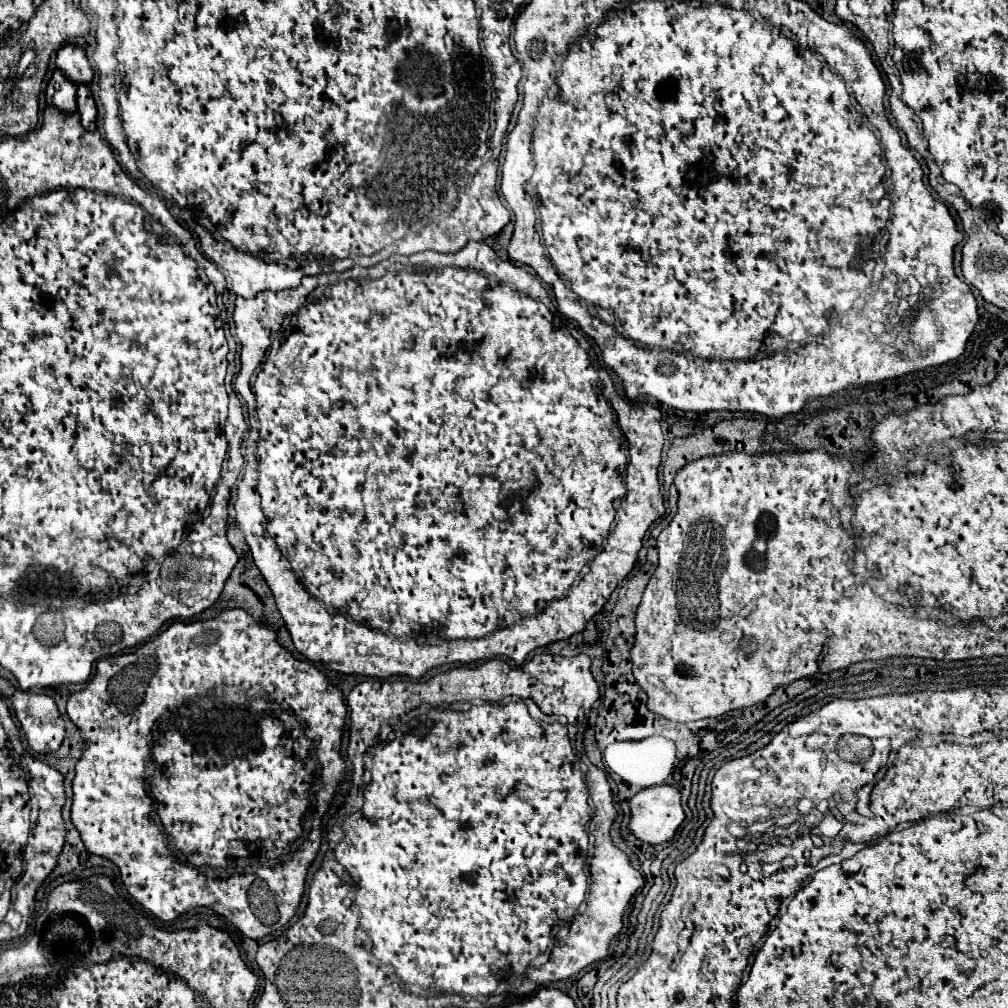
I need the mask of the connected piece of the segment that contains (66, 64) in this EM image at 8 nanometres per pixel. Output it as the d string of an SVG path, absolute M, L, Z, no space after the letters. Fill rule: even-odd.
M63 47L57 53L57 69L73 83L73 85L89 85L93 71L81 47Z

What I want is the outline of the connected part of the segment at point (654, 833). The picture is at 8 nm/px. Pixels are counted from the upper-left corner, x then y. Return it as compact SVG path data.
M673 785L647 787L647 789L639 791L629 801L629 805L631 805L631 823L629 823L629 829L633 831L635 837L639 837L641 841L645 841L649 845L667 843L669 839L673 839L673 835L677 833L679 825L685 821L685 813L683 813L683 805L681 805L681 793Z

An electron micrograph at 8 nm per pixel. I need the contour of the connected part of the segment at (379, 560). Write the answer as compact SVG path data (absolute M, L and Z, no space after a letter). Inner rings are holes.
M469 241L469 243L467 243L467 245L465 245L465 247L463 247L463 249L461 249L461 251L459 251L459 253L453 253L453 255L445 255L445 265L449 265L449 267L441 267L441 265L431 265L431 263L432 263L432 255L436 255L436 252L434 252L434 251L431 251L431 250L427 250L427 251L424 251L424 252L420 252L420 253L415 253L415 255L411 255L411 257L405 257L405 255L391 255L391 257L389 257L389 259L385 259L385 261L381 261L381 263L377 263L377 265L373 265L373 267L371 267L371 275L367 275L367 279L345 279L345 281L339 281L339 283L333 283L333 285L331 285L331 273L325 273L325 275L317 275L317 277L305 277L305 279L303 279L303 283L301 283L301 285L299 285L299 287L297 287L297 289L283 289L283 291L277 291L277 293L273 293L273 291L261 291L261 293L259 293L259 295L257 295L257 297L255 297L255 299L243 299L243 297L237 297L237 301L235 301L235 315L233 315L233 319L235 319L235 333L237 333L237 337L239 337L239 341L241 341L241 371L239 371L239 373L237 373L237 379L235 379L235 391L237 391L237 393L241 393L241 397L243 397L243 399L245 399L245 403L247 403L247 407L249 407L249 411L255 411L255 399L257 399L257 417L259 417L259 423L261 423L261 427L259 427L259 435L261 435L261 437L259 437L259 443L257 443L257 453L259 453L259 485L257 485L257 471L255 471L255 469L253 469L253 465L249 465L249 467L247 467L247 471L245 471L245 475L243 475L243 479L241 479L241 483L239 483L239 485L237 485L237 495L235 495L235 503L233 503L233 507L235 507L235 521L237 521L237 525L239 525L239 527L241 527L241 529L243 529L243 531L245 531L245 541L247 541L247 545L249 545L249 549L251 549L251 555L253 555L253 561L255 561L255 565L257 565L257 569L259 569L259 571L261 571L261 575L263 575L263 577L265 577L265 581L267 581L267 583L269 583L269 587L271 587L271 591L273 591L273 595L275 595L275 601L277 601L277 607L279 607L279 611L281 611L281 615L283 615L283 619L285 619L285 625L287 625L287 629L289 629L289 633L291 633L291 639L293 639L293 645L295 645L295 649L297 649L297 651L299 651L299 653L303 653L303 655L305 655L305 657L307 657L307 659L309 659L309 661L313 661L313 663L321 663L321 665L323 665L323 667L327 667L327 669L333 669L333 671L339 671L339 673L347 673L347 675L365 675L365 677L379 677L379 679L385 679L385 677L391 677L391 675L407 675L407 677L413 677L413 679L419 679L419 677L423 677L423 675L425 675L425 673L427 673L427 671L429 671L429 669L431 669L431 667L438 667L438 666L443 666L443 665L451 665L451 663L473 663L473 662L476 662L476 661L479 661L479 659L491 659L491 657L499 657L499 655L503 655L503 657L509 657L509 659L513 659L513 661L515 661L515 663L523 663L523 661L525 661L525 657L527 657L527 655L529 655L529 653L531 653L531 651L533 651L533 649L537 649L537 647L547 647L547 645L549 645L549 643L553 643L553 641L559 641L559 639L569 639L569 637L571 637L571 635L575 635L575 633L579 633L579 631L581 631L581 629L583 629L583 627L585 627L585 623L587 623L587 621L589 621L589 619L591 619L591 617L593 617L593 615L595 615L595 613L599 613L599 611L601 611L601 609L603 609L603 605L605 605L605 603L607 603L607 599L609 599L609 597L611 597L611 593L613 593L613 591L615 591L615 587L617 587L617 585L619 585L619 581L623 581L623 579L625 579L625 577L627 577L627 575L629 575L629 571L631 571L631 569L633 569L633 565L635 565L635 559L637 559L637 553L639 553L639 549L641 549L641 539L643 539L643 535L645 535L645 531L647 531L647 529L649 529L649 525L651 525L651 523L653 523L653 521L657 521L657 519L659 519L659 517L661 517L661 515L663 515L663 513L665 513L665 503L663 503L663 495L661 495L661 489L659 489L659 481L657 481L657 473L659 473L659 465L661 465L661 449L663 449L663 431L661 431L661 411L659 411L659 409L655 409L655 407L651 407L651 405L639 405L639 403L629 403L629 401L627 401L627 399L623 399L623 397L621 397L621 395L619 395L619 393L617 393L617 389L615 389L615 387L613 387L613 383L611 383L611 377L609 377L609 375L605 375L605 373L603 373L603 371L601 371L601 383L603 383L603 393L601 393L601 383L599 383L599 373L597 373L597 369L595 369L595 367L593 367L593 365L591 365L591 361L589 361L589 355L587 355L587 351L585 351L585 349L581 349L581 347L579 347L579 343L577 343L577 341L575 341L575 339L573 339L573 337L571 337L571 333L569 333L569 331L567 331L567 329L565 329L565 327L563 327L563 325L561 325L561 323L557 323L557 321L555 321L555 317L553 317L553 315L551 315L551 311L549 311L549 309L547 309L547 307L545 307L545 303L547 303L547 305L551 305L551 295L549 295L549 293L547 293L547 291L545 291L545 287L543 287L543 285L541 285L541 283L539 283L539 281L537 281L537 279L535 279L535 277L533 277L533 275L531 275L531 273L527 273L527 271L525 271L525 269L523 269L523 267L519 267L519 265L515 265L515 263L511 263L511 261L501 261L501 259L499 259L499 257L497 257L497 255L495 255L495 251L493 251L493 249L491 249L491 247L489 247L489 245L485 245L485 243L483 243L483 241ZM479 271L481 271L481 273L485 273L485 275L487 275L487 277L495 277L495 279L499 279L499 281L503 281L503 283L495 283L495 281L489 281L489 279L487 279L487 277L485 277L485 275L481 275L481 273L479 273ZM295 305L303 305L303 307L301 307L301 309L299 309L299 311L297 311L297 313L295 313L295 315L289 315L289 313L291 313L291 311L293 311L293 307L295 307ZM261 361L263 361L263 365L261 365L261 371L259 371L259 375L257 375L257 379L255 379L255 383L253 383L253 391L251 391L251 387L249 387L249 379L251 379L251 375L253 375L253 373L255 373L255 369L257 369L257 365L259 365L259 363L261 363ZM603 395L605 395L605 397L609 397L609 403L611 403L611 407L613 407L613 409L615 409L615 413L617 413L617 423L619 423L619 425L617 425L617 423L615 423L615 415L613 415L613 411L611 411L611 407L609 407L609 403L607 403L607 399L605 399L605 397L603 397ZM619 427L621 427L621 429L623 429L623 433L625 433L625 439L627 439L627 443L629 443L629 455L631 455L631 457L629 457L629 463L628 463L628 465L627 465L627 445L625 445L625 443L623 443L623 435L621 435L621 431L619 431ZM537 447L539 447L539 451L543 451L543 461L545 461L545 465L541 465L541 467L539 467L539 461L537 461ZM623 467L627 467L627 468L626 468L626 471L625 471L625 476L624 476L624 482L625 482L625 486L624 486L624 483L623 483L623 477L621 477L621 473L619 473L619 469L623 469ZM623 497L625 497L625 509L623 509L623 511L619 511L619 507L621 507L621 501L623 501ZM587 563L591 563L591 571L589 571L589 575L585 575L585 577L583 577L583 579L581 579L581 583L579 583L579 585L573 585L573 587L571 587L571 586L572 586L572 584L573 584L573 581L575 581L575 579L577 579L577 575L579 575L579 571L581 571L581 569L583 569L583 567L585 567L585 565L587 565ZM343 615L347 615L347 619L353 619L353 621L357 621L357 623L363 623L363 625L367 625L367 627L373 627L373 629L379 629L379 631L385 631L385 633L371 633L371 631L365 631L365 629L363 629L363 631L361 631L361 627L359 627L359 625L355 625L355 623L351 623L351 621L347 621L347 619L345 619L345 617L343 617Z

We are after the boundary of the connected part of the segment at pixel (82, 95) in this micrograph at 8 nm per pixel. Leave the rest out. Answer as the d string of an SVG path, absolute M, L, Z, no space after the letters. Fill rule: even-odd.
M77 87L77 111L81 115L81 123L87 131L95 131L95 119L97 119L97 107L93 101L93 95L89 87Z

